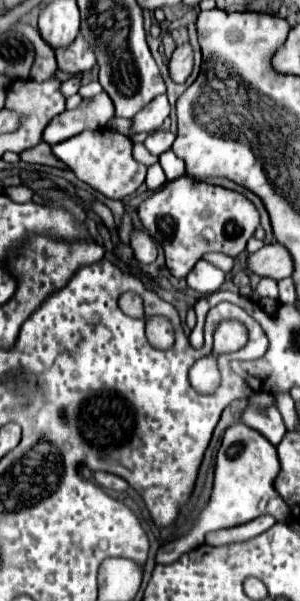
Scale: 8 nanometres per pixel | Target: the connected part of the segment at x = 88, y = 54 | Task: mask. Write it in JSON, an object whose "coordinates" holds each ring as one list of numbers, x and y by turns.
{"coordinates":[[78,34,70,46,56,48,56,60,58,68,68,74,80,74,96,66,96,54,82,34]]}

